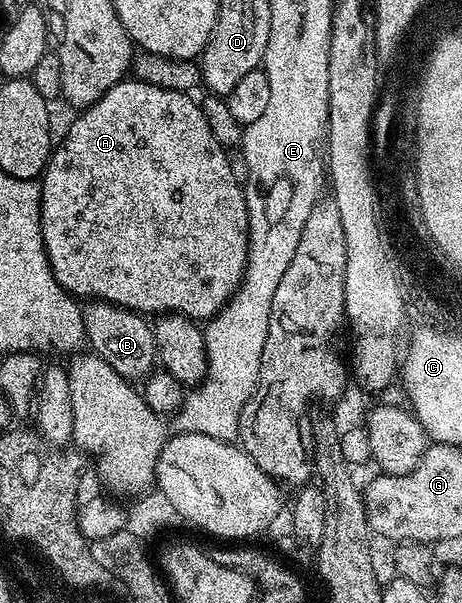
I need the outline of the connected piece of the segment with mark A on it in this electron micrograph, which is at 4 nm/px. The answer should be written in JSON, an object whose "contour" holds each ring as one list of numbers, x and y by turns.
{"contour":[[126,77,121,82,116,83,111,89,107,89,107,93,103,93,103,97,99,97,99,101,95,101,90,107,84,108,80,112,81,115,69,128,65,131,65,136,60,136,59,142,54,146,50,156,49,163,45,166,43,174,40,176,41,184,41,232,43,233,43,245,45,252,49,258,49,268,53,270,55,281,59,281,59,285,64,291,76,297,81,301,100,301,103,303,114,303,120,307,126,307,129,311,138,312,146,317,160,317,166,313,175,315,186,315,188,319,194,321,208,321,225,308,229,298,235,294,237,288,241,286,241,279,245,275,245,266,247,265,247,257,249,256,249,218,247,217,247,201,245,200,245,192,242,184,239,182,239,175,233,172,233,167,229,164,226,148,221,147,219,141,215,139,211,128,207,123,204,113,201,111,201,104,197,99,193,100,192,94,183,91,172,91,171,89,158,89,156,85,147,85,139,82,138,79]]}

